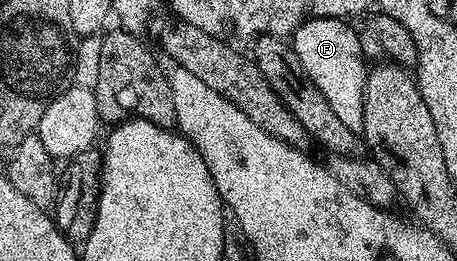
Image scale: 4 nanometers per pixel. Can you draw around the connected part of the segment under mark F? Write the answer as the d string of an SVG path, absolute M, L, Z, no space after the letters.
M306 18L294 29L291 46L299 57L299 65L315 81L315 89L323 93L327 105L335 112L335 117L347 125L347 129L358 133L363 129L363 93L367 74L367 56L362 36L357 36L343 19Z

